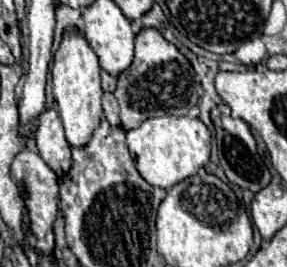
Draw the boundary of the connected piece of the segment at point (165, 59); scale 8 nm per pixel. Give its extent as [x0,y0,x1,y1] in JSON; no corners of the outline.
[114,28,200,130]

